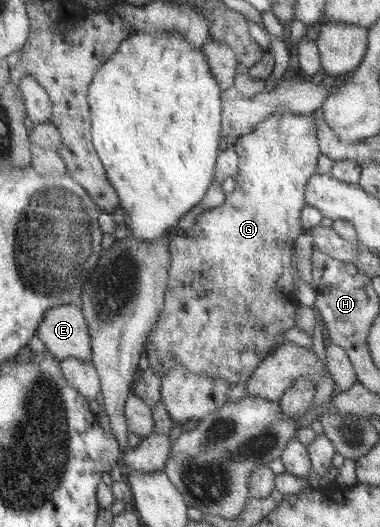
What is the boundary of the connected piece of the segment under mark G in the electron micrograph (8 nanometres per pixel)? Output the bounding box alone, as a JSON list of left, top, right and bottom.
[147,112,322,384]

